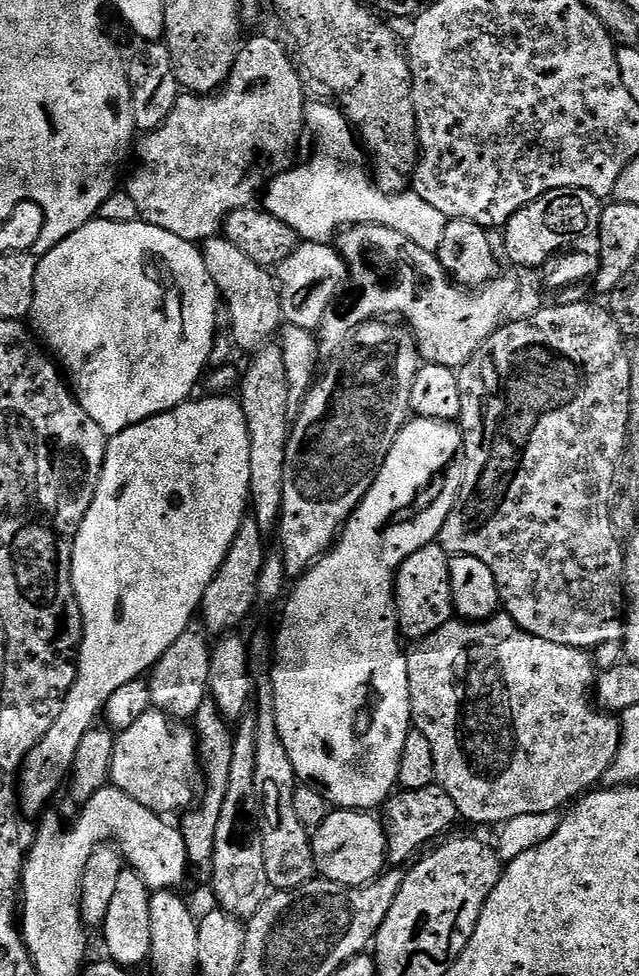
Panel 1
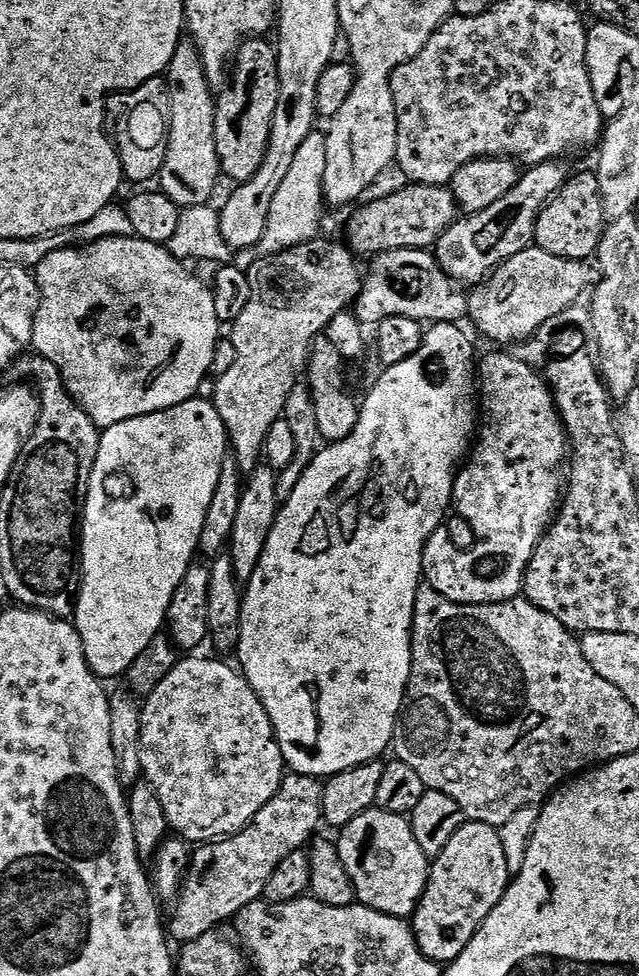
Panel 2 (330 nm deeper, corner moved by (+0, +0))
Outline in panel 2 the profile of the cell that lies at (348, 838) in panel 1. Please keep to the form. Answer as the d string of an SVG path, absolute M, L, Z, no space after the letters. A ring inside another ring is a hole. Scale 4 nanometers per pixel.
M373 810L358 814L354 822L339 829L338 847L342 866L354 882L359 903L382 914L411 917L428 885L430 858L418 846L411 823L398 814Z

